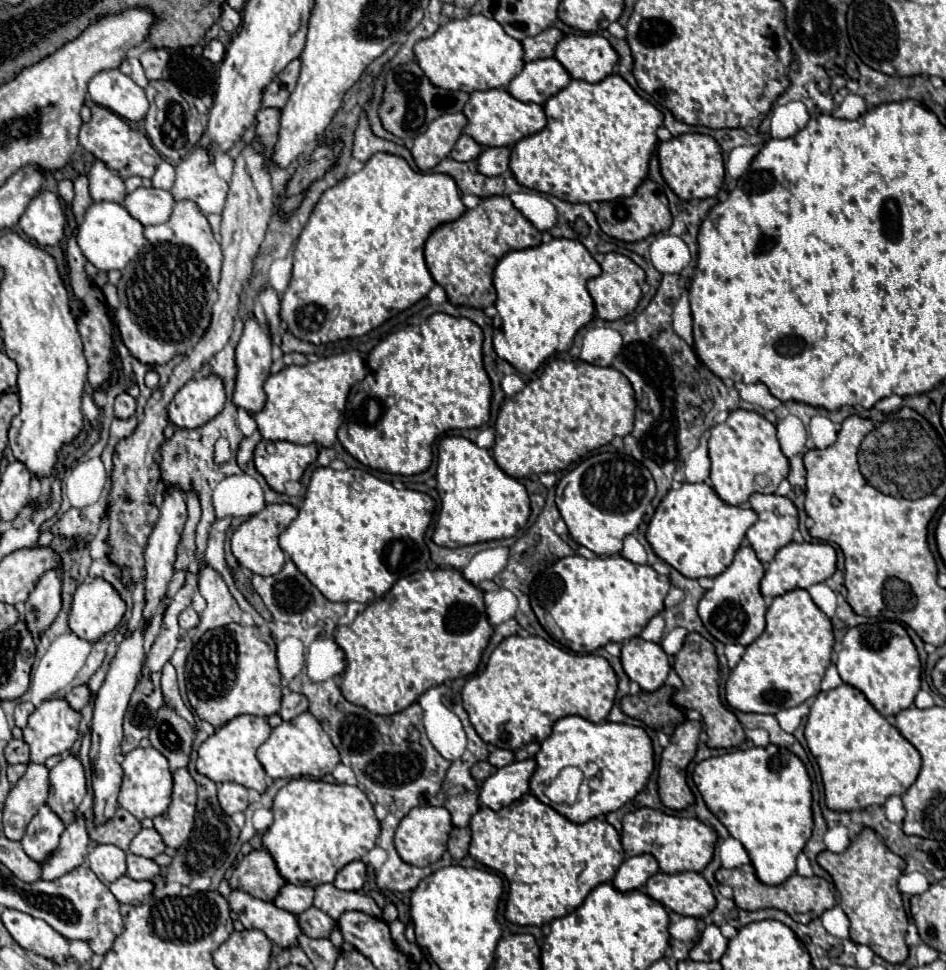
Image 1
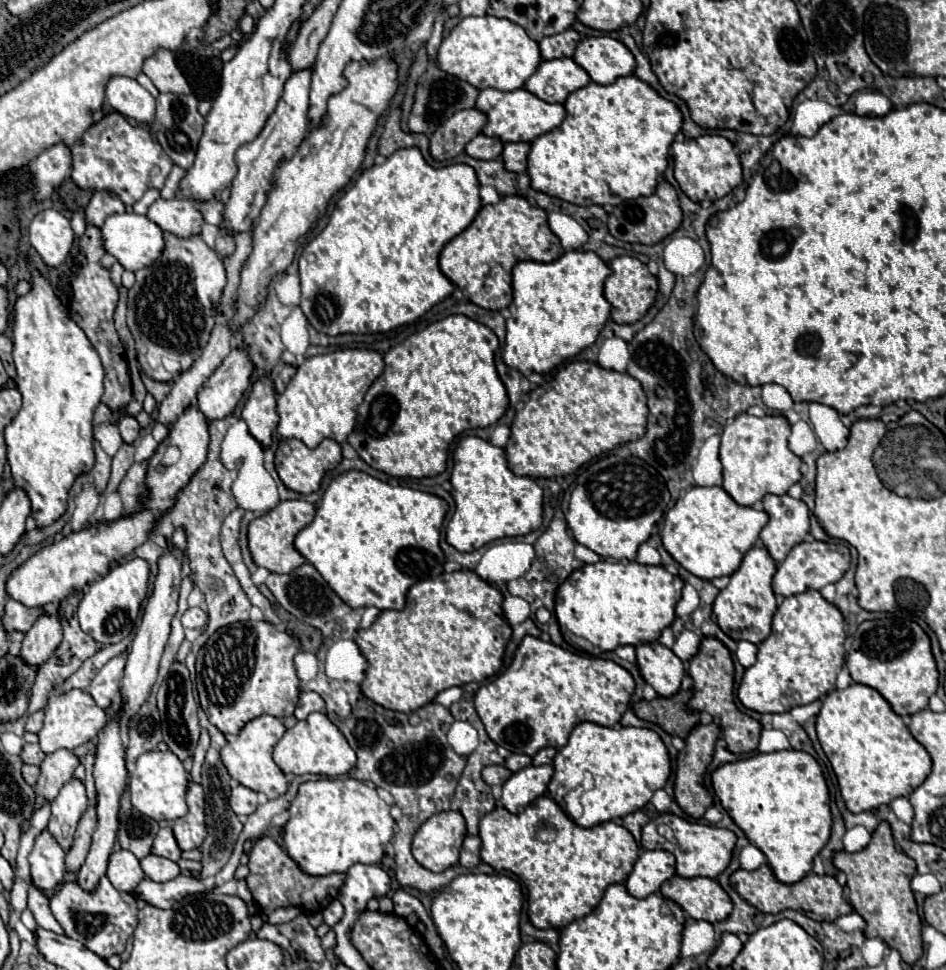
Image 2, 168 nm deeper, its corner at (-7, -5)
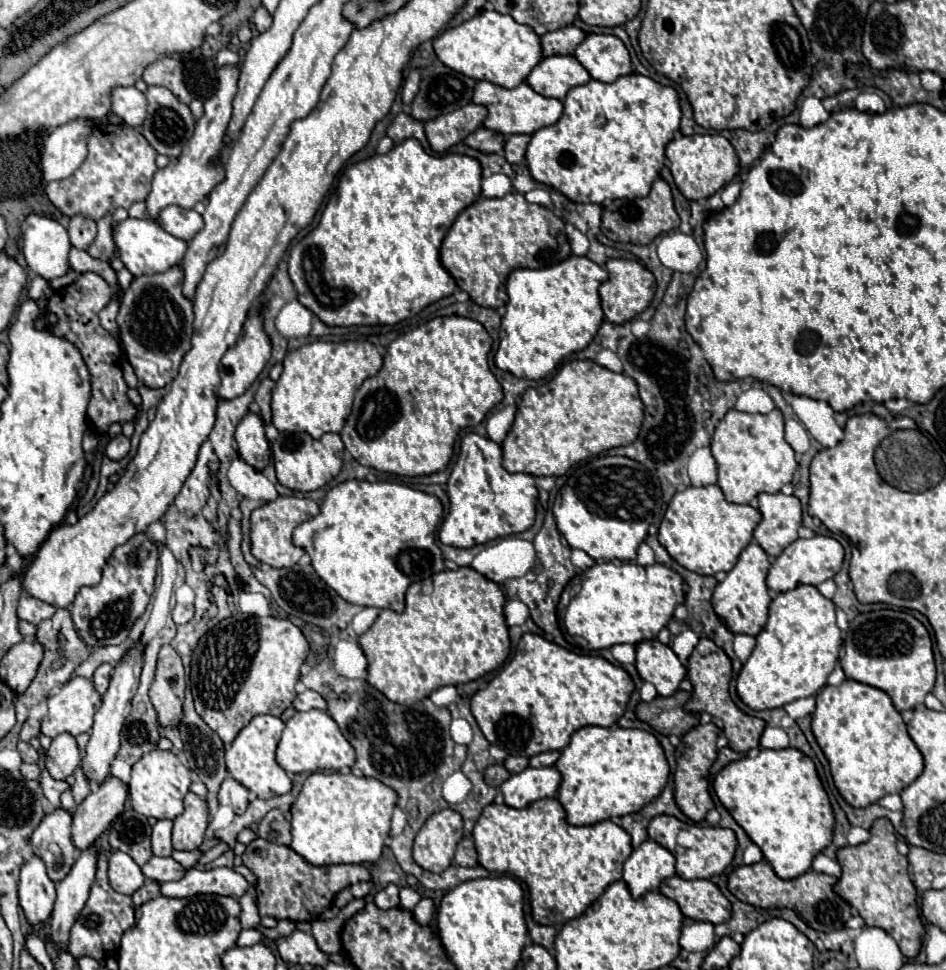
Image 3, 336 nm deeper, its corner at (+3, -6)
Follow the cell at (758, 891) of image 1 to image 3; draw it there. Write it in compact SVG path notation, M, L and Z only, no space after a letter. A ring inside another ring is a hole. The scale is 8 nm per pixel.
M756 862L752 866L738 866L728 876L728 890L742 902L752 904L756 908L792 908L800 918L804 918L814 930L832 932L838 928L844 928L846 920L852 916L848 902L840 900L834 892L834 876L818 874L808 870L806 874L794 878L794 880L782 880L778 878L772 868L766 862Z

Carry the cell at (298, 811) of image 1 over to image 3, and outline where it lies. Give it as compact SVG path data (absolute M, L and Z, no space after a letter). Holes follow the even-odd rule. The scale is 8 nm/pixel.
M314 772L306 778L298 798L294 800L292 814L292 842L290 848L300 854L312 866L330 866L330 864L368 864L376 862L382 854L384 840L390 834L390 818L396 806L396 792L374 778L356 778L354 774L340 772Z

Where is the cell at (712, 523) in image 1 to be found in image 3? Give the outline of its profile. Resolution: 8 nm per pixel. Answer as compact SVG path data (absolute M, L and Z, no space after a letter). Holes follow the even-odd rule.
M688 486L684 492L674 494L668 510L658 528L658 542L668 554L686 570L712 576L716 572L730 572L740 552L752 540L752 532L762 520L762 514L748 504L726 502L722 490L714 486Z

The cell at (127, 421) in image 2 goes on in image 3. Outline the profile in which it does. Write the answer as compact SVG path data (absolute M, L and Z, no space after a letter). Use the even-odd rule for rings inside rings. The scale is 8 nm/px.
M118 434L118 436L110 438L110 442L106 446L106 456L112 460L120 460L128 454L128 450L130 450L130 440L124 434Z

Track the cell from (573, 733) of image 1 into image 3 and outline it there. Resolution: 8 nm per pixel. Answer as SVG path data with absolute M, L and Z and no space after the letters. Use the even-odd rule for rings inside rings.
M584 726L576 730L554 766L562 776L556 800L564 806L566 822L572 826L596 824L638 812L662 792L670 776L660 742L646 730L620 726Z

